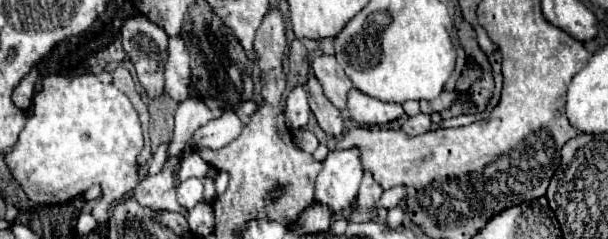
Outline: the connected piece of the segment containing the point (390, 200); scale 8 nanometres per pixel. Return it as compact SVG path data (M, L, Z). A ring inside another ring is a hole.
M397 186L395 190L387 190L387 192L383 192L383 196L379 198L377 206L379 206L379 208L395 208L395 206L403 200L403 194L405 194L403 186Z

